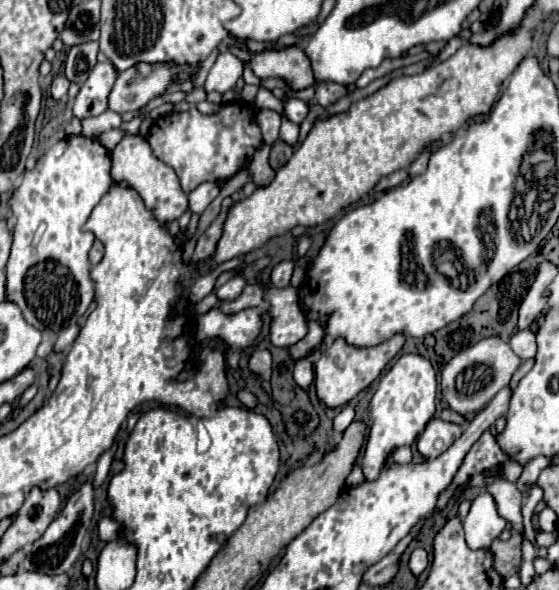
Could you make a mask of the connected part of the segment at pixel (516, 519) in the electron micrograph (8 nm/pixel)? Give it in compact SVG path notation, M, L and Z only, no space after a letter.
M496 468L488 472L486 490L494 496L498 514L506 518L512 524L514 532L524 532L523 518L521 514L522 493L515 483L500 480L500 474L496 474Z

